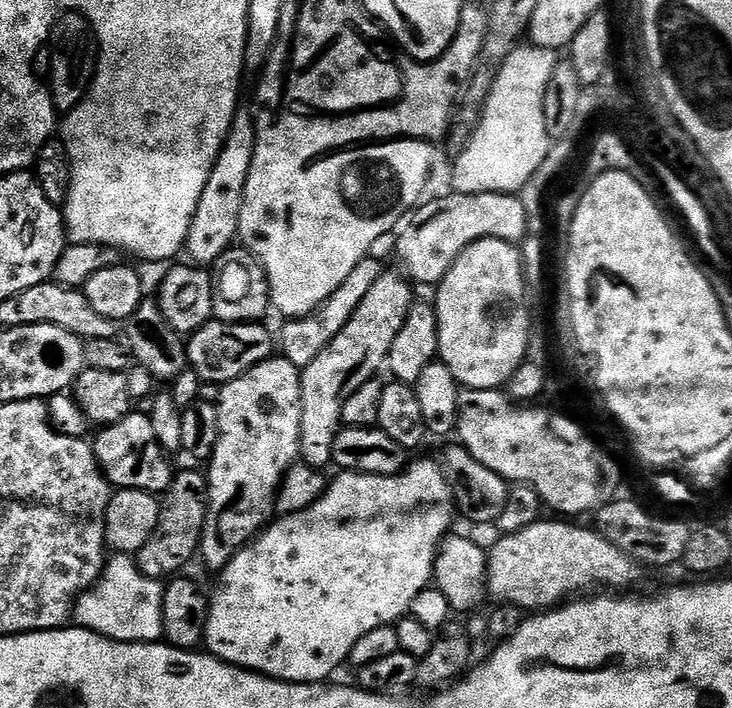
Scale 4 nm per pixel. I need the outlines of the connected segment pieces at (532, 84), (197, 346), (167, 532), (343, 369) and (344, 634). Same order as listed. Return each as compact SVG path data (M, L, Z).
M531 42L518 46L504 59L504 65L500 67L498 78L488 95L480 125L468 140L468 147L455 157L456 165L452 168L452 184L459 195L469 196L487 192L519 193L520 188L526 186L531 175L542 165L550 147L550 137L546 130L544 99L546 86L554 74L557 63L558 56L553 49L538 48Z
M215 318L204 324L197 332L191 333L188 345L188 362L191 371L200 375L205 384L229 384L234 378L246 374L256 364L272 359L274 336L264 329L260 322L251 324L224 324Z
M177 471L175 475L173 475L168 489L162 493L158 526L154 530L150 542L146 542L146 546L142 546L142 550L135 553L134 559L140 568L140 572L152 580L158 580L161 582L167 581L169 578L183 573L180 571L191 562L192 555L194 555L195 552L197 555L198 549L201 547L202 537L205 535L206 521L208 519L208 482L205 473L203 471Z
M388 270L381 271L378 282L370 286L370 294L362 298L358 310L338 334L338 338L334 338L334 342L330 342L330 346L326 346L326 350L322 350L314 362L301 371L300 456L303 463L321 470L332 464L332 447L342 427L340 415L346 406L346 398L350 398L358 386L373 379L379 373L376 372L379 368L383 369L387 365L390 346L394 346L394 338L398 338L398 330L402 330L406 314L410 314L414 303L413 285L401 276Z
M416 460L405 467L397 476L367 476L365 472L341 471L336 481L324 489L322 498L306 510L293 516L285 516L268 525L259 538L252 541L247 548L241 548L231 562L219 573L220 585L216 593L211 593L208 605L208 621L204 631L204 644L211 655L234 664L237 668L246 668L258 672L261 676L270 676L274 680L287 680L289 684L318 684L329 679L328 676L340 663L347 661L354 650L354 642L370 630L387 628L395 625L397 620L409 615L414 598L422 589L429 587L434 580L436 554L440 551L445 536L453 531L454 497L452 485L441 465L432 460Z

